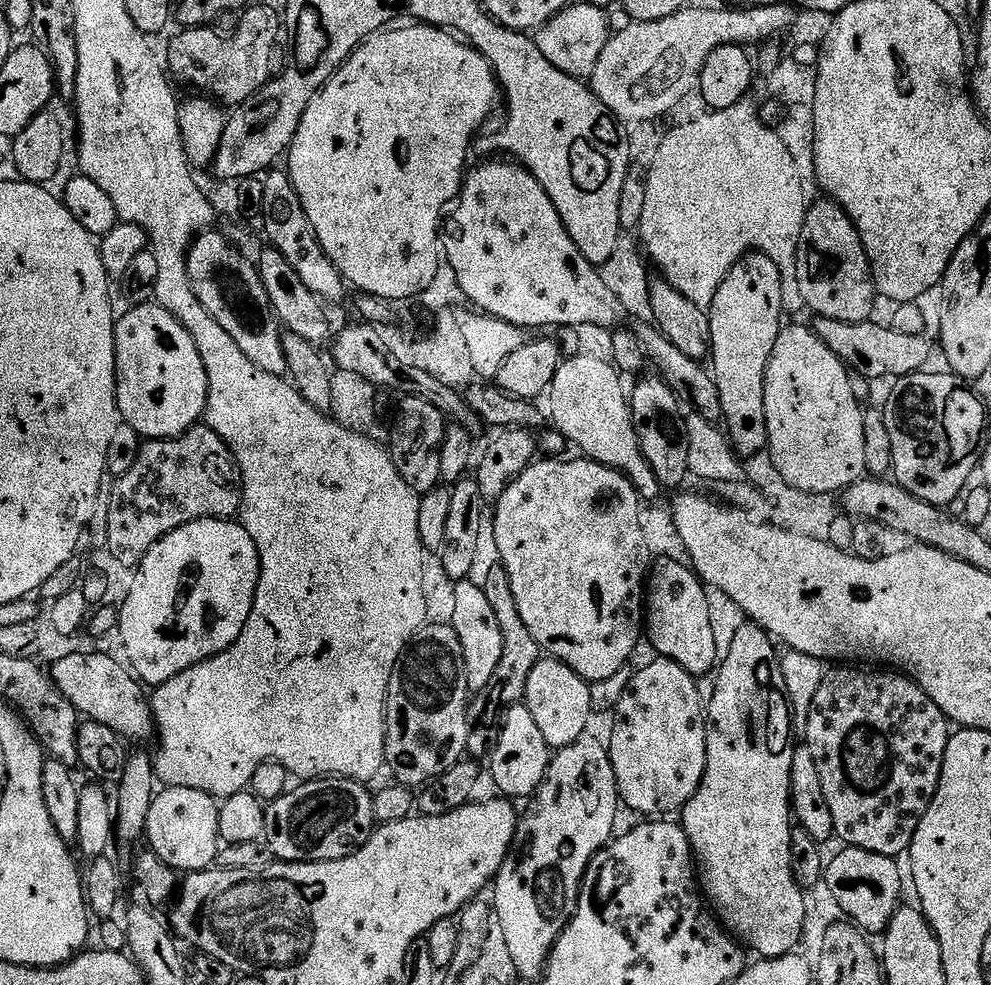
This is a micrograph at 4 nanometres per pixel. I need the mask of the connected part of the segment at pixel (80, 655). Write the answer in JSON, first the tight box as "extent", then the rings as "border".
{"extent":[50,652,157,742],"border":[[[72,652],[69,656],[62,657],[53,668],[50,668],[50,675],[60,693],[75,706],[81,717],[94,723],[101,723],[102,726],[110,727],[111,730],[128,742],[130,740],[148,740],[151,736],[153,739],[157,726],[155,720],[152,719],[152,706],[149,697],[135,675],[123,663],[121,664],[114,657],[107,656],[104,652]]]}

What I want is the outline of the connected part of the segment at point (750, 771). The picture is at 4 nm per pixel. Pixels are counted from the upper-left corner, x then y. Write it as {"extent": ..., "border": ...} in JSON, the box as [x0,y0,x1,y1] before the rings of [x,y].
{"extent":[682,622,808,958],"border":[[[748,622],[745,625],[745,628],[740,628],[733,634],[732,641],[728,644],[728,653],[725,656],[723,653],[722,663],[715,673],[715,676],[717,675],[716,689],[712,692],[712,700],[710,696],[706,704],[706,723],[708,726],[706,758],[708,759],[708,765],[698,790],[688,799],[687,804],[682,809],[682,817],[684,816],[682,827],[685,834],[688,835],[692,855],[699,868],[698,880],[702,885],[703,895],[706,897],[711,911],[715,913],[720,923],[741,945],[747,946],[749,949],[752,947],[757,952],[755,954],[757,957],[779,958],[797,951],[796,943],[804,936],[804,919],[808,916],[808,904],[804,901],[806,892],[794,878],[792,855],[790,854],[790,842],[792,841],[794,827],[792,779],[790,778],[793,749],[788,748],[788,743],[793,743],[794,740],[792,735],[792,709],[788,706],[788,698],[780,678],[780,656],[778,651],[776,652],[777,645],[774,643],[773,637],[754,623]]]}

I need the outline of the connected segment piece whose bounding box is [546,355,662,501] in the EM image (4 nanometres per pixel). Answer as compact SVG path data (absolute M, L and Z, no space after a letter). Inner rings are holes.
M580 355L567 357L560 365L560 371L552 379L552 386L546 401L552 407L550 420L558 426L569 445L581 448L589 460L625 473L636 486L645 501L652 500L662 492L660 484L652 473L651 466L640 451L635 422L629 397L624 394L624 381L615 367L604 361Z

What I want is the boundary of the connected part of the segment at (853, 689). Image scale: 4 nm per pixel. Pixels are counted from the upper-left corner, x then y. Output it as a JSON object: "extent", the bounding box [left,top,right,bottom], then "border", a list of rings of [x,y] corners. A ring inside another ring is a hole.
{"extent":[803,668,950,857],"border":[[[833,668],[833,672],[825,671],[822,686],[818,686],[818,694],[810,702],[803,739],[814,754],[818,778],[822,778],[822,794],[826,794],[830,818],[834,818],[835,839],[844,840],[840,842],[850,848],[870,850],[870,854],[903,857],[938,790],[950,721],[915,680],[895,670]]]}

